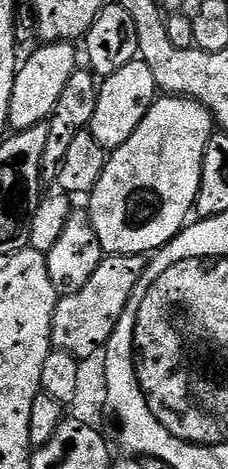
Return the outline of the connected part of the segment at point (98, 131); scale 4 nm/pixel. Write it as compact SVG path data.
M139 57L130 61L130 65L122 65L118 73L107 76L99 84L96 93L96 108L90 128L94 141L98 141L98 145L102 145L108 153L117 151L119 147L126 145L134 129L142 125L146 113L157 98L158 88L154 81L154 73L150 71L150 65L146 65Z

